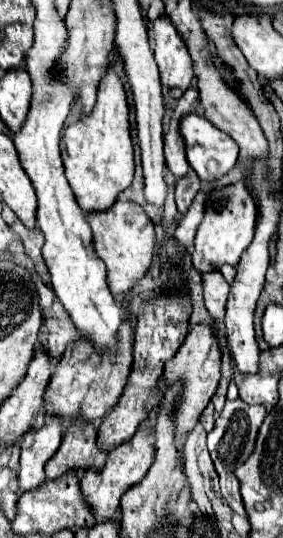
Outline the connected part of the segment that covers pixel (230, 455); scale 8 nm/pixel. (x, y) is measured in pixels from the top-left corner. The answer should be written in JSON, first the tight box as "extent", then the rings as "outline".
{"extent":[207,398,267,516],"outline":[[[239,398],[233,400],[233,402],[225,402],[223,412],[215,420],[215,428],[207,434],[207,448],[211,452],[215,470],[217,470],[219,480],[221,480],[221,494],[227,500],[227,504],[233,508],[233,512],[237,512],[241,516],[245,516],[245,508],[243,508],[243,500],[241,500],[241,494],[239,494],[239,482],[233,476],[233,468],[239,466],[239,460],[247,460],[247,456],[253,452],[255,436],[257,436],[259,426],[263,424],[265,414],[267,414],[265,408],[245,404]]]}

